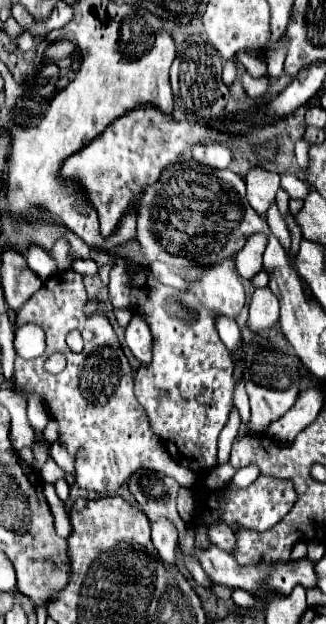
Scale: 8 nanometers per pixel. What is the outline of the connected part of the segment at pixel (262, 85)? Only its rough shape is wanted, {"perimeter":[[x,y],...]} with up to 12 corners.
{"perimeter":[[243,73],[243,87],[251,99],[269,91],[269,77],[251,79]]}

